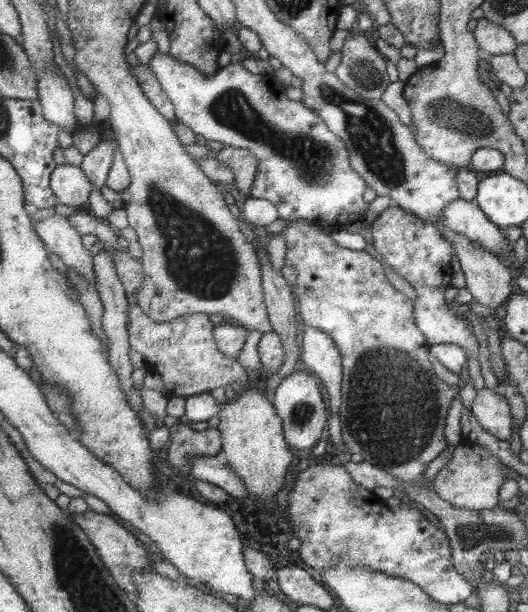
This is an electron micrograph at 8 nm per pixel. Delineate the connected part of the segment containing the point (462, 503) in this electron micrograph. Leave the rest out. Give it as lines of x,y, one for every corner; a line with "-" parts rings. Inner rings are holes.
462,438
454,445
450,453
450,461
438,471
432,481
432,490
442,501
450,503
456,509
466,511
482,511
494,508
496,493
499,493
504,480
504,472
500,471
502,463
493,457
487,448

